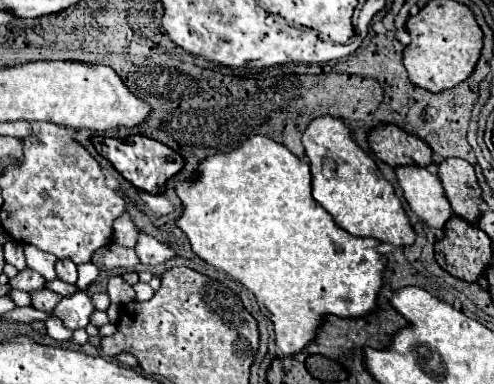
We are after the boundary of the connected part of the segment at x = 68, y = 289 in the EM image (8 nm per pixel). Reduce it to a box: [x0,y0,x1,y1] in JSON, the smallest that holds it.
[46,280,78,296]

